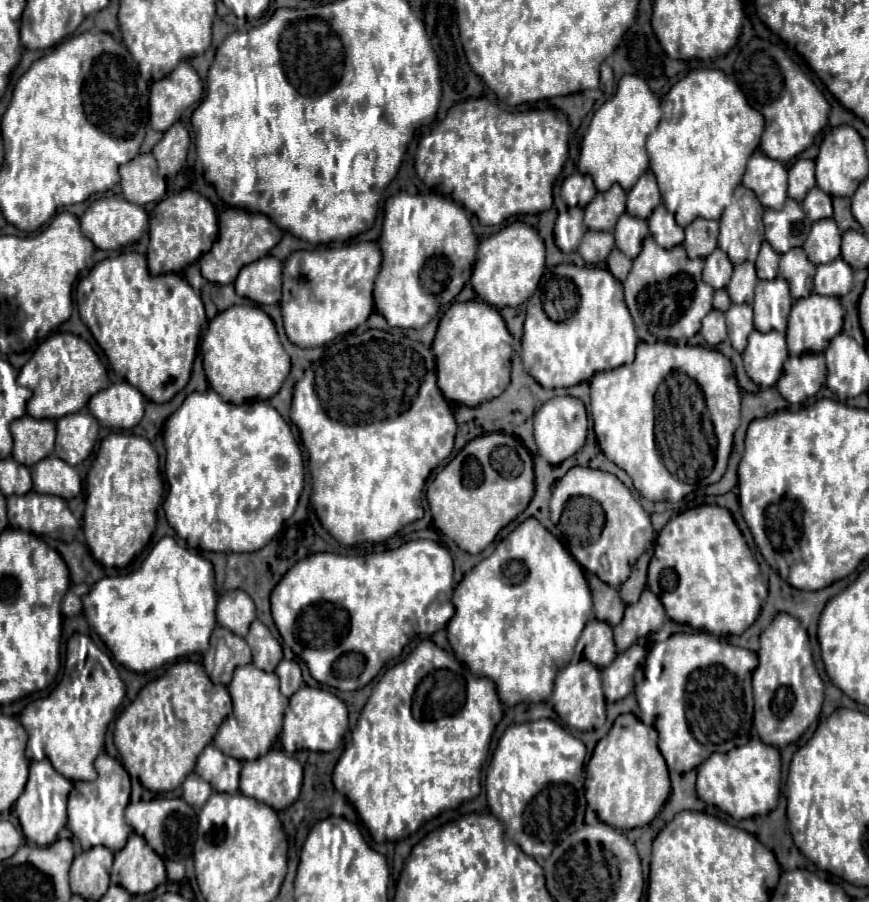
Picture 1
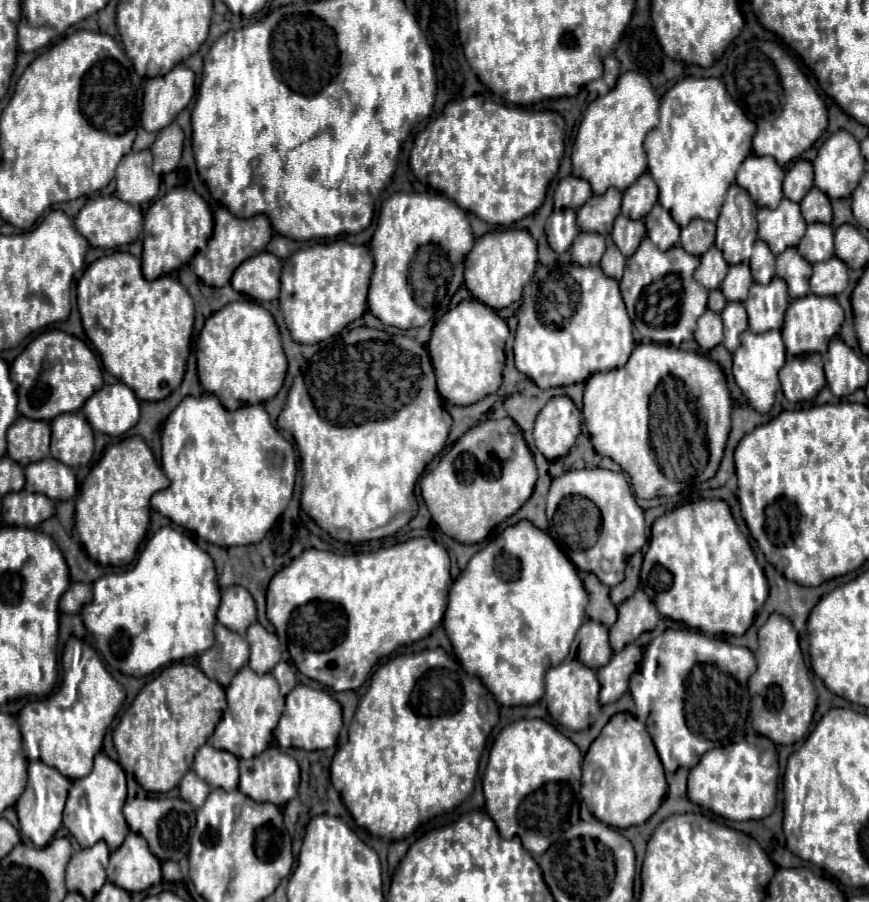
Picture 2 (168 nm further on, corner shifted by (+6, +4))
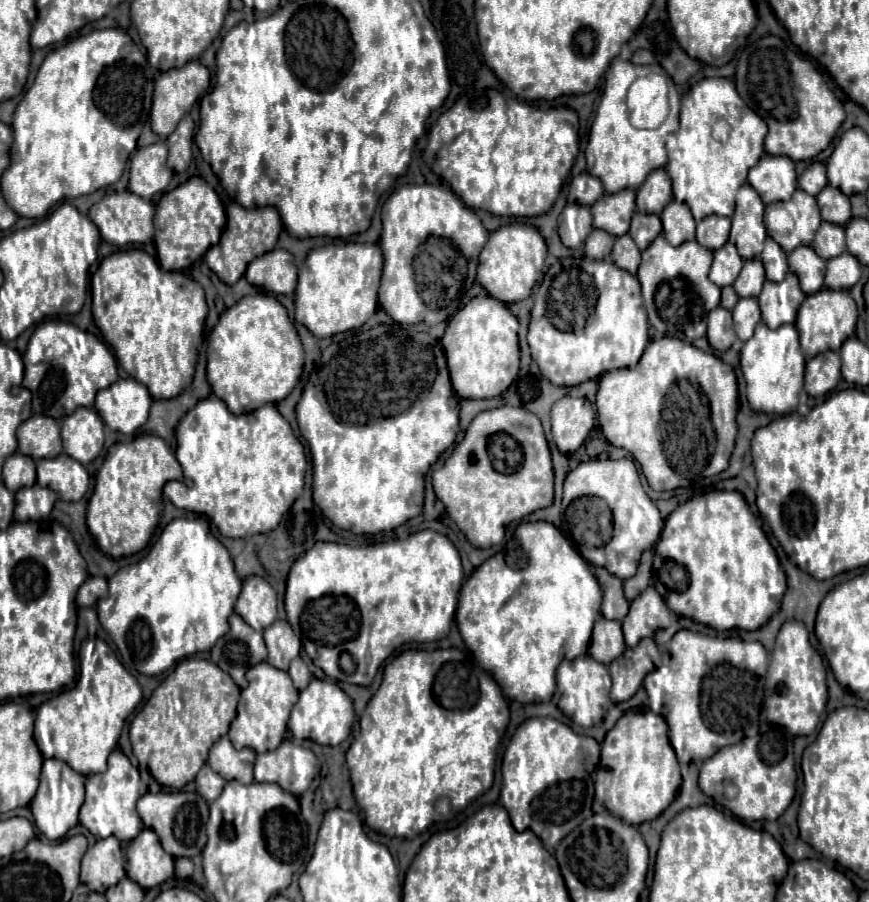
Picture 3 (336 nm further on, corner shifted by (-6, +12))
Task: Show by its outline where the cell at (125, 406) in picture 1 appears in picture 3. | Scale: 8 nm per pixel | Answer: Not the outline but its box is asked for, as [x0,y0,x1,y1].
[95,377,151,433]

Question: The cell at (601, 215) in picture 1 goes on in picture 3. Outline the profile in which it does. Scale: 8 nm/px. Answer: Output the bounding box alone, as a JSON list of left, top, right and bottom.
[593,189,635,235]

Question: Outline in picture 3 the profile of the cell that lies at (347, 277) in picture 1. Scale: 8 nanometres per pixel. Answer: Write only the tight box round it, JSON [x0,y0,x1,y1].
[295,243,383,337]

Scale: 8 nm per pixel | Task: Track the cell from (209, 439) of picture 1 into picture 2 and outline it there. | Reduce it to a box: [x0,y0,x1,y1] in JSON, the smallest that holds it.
[151,393,297,547]

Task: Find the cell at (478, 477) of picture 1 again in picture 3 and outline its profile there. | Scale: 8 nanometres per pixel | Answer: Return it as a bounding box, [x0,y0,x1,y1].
[433,407,553,549]

